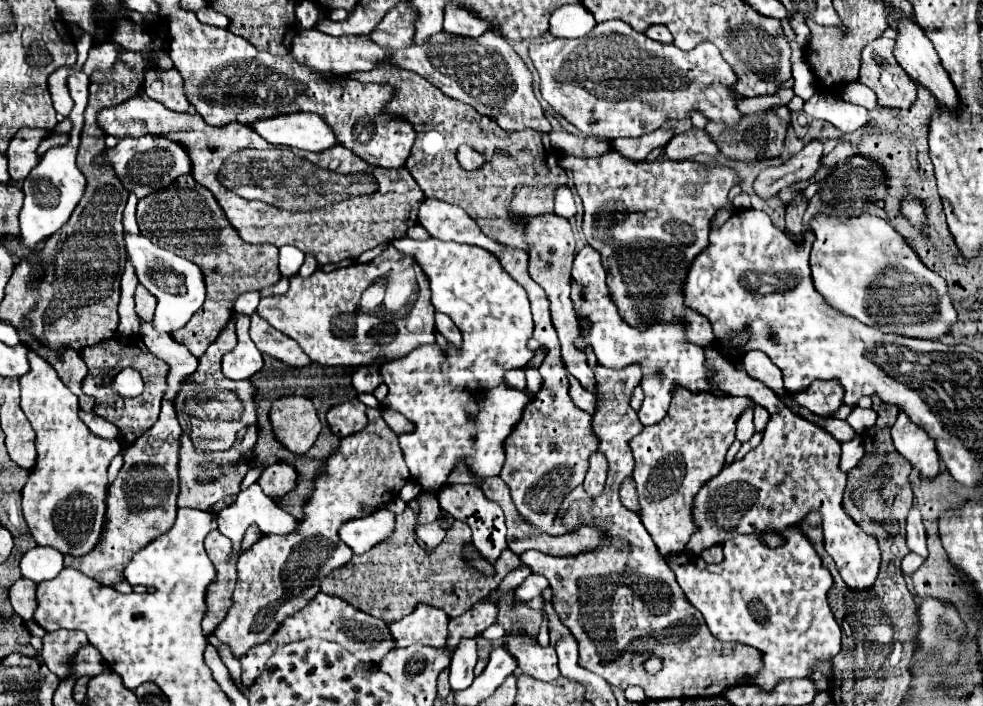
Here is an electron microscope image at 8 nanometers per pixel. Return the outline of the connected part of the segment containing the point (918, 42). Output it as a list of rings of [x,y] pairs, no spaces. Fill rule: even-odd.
[[[900,18],[898,22],[900,26],[900,38],[896,40],[896,50],[894,50],[894,56],[898,60],[898,64],[908,72],[908,76],[914,78],[914,82],[918,82],[920,86],[924,86],[926,90],[932,92],[932,96],[944,106],[948,108],[950,112],[958,112],[960,110],[960,96],[956,94],[956,88],[948,76],[948,72],[942,68],[940,64],[940,58],[932,46],[932,42],[926,38],[924,30],[920,30],[918,24],[914,22],[908,22],[906,18]]]

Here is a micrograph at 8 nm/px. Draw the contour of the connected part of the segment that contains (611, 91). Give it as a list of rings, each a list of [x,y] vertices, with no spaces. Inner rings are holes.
[[[608,20],[596,24],[596,28],[584,38],[554,38],[550,42],[532,42],[530,58],[540,74],[544,100],[580,132],[592,134],[600,140],[640,138],[662,128],[666,120],[680,120],[692,112],[700,112],[708,120],[722,122],[726,128],[738,126],[738,120],[742,118],[736,104],[742,100],[742,96],[738,96],[734,90],[738,78],[712,42],[702,42],[694,50],[686,52],[674,44],[654,42],[632,30],[632,26],[624,24],[622,20]]]

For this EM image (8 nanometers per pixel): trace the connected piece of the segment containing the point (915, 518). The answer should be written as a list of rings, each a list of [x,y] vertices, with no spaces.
[[[912,506],[910,514],[908,514],[908,526],[906,526],[906,540],[908,540],[908,548],[912,552],[916,552],[918,556],[926,558],[928,550],[926,550],[926,532],[922,526],[922,516],[918,506]]]

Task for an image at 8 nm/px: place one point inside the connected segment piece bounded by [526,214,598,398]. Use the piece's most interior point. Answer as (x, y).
(550, 240)

